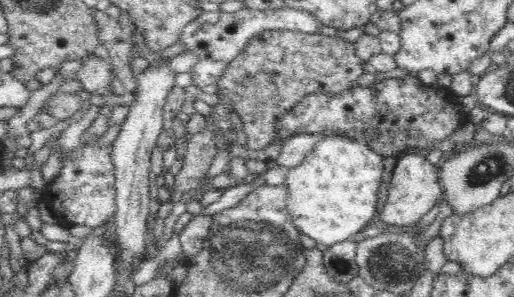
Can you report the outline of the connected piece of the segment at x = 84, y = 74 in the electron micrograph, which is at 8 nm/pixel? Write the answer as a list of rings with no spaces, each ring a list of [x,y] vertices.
[[[91,52],[91,54],[85,54],[85,56],[81,56],[81,66],[79,66],[79,70],[76,72],[76,76],[78,80],[83,84],[85,90],[90,91],[91,93],[98,93],[99,95],[105,95],[109,92],[110,88],[110,71],[109,71],[109,63],[99,57],[99,55]]]

